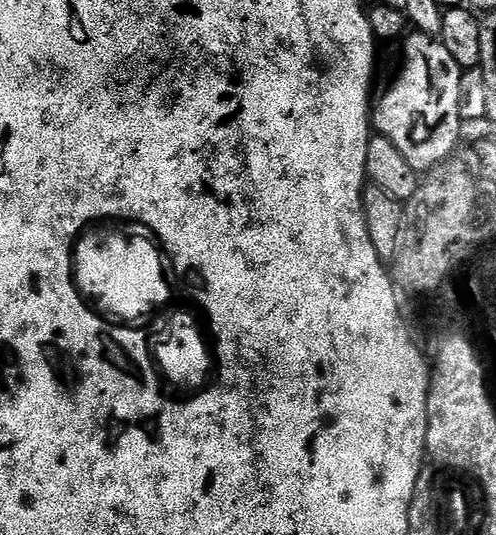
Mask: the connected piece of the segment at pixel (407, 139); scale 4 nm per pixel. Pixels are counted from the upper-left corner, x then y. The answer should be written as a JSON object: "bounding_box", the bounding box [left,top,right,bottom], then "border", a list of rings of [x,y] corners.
{"bounding_box":[374,32,464,172],"border":[[[419,32],[410,34],[403,39],[403,42],[405,41],[404,71],[401,72],[400,79],[393,84],[392,91],[381,100],[380,111],[377,114],[375,111],[374,130],[377,135],[390,139],[394,148],[398,148],[402,156],[406,156],[406,164],[410,164],[410,168],[414,168],[417,172],[427,172],[453,157],[452,142],[460,138],[460,126],[462,127],[460,101],[462,100],[464,70],[452,58],[443,42],[433,35]]]}

